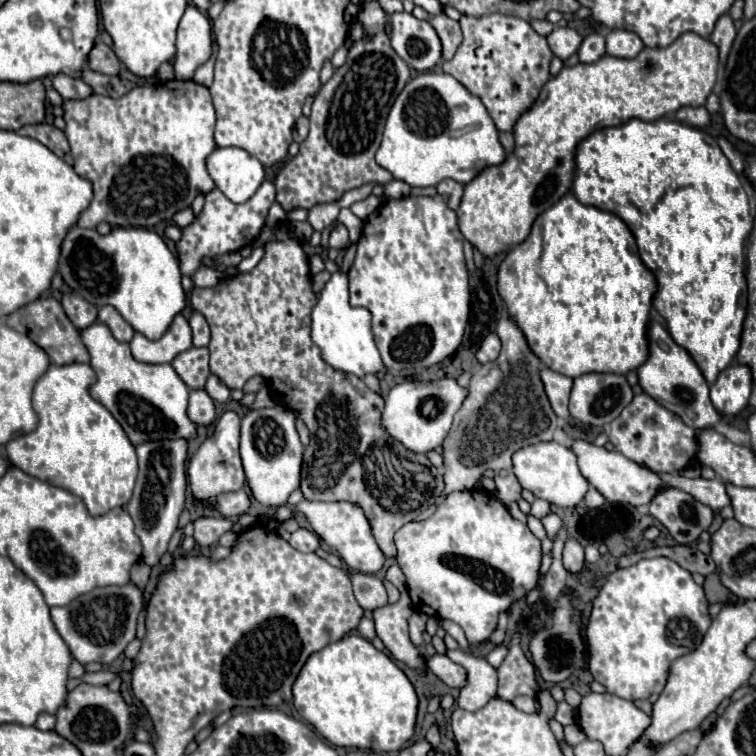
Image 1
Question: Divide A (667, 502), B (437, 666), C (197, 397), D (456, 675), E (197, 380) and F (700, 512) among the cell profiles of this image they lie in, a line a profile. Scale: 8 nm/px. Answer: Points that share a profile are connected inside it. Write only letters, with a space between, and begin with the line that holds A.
A F
B D
C
E

